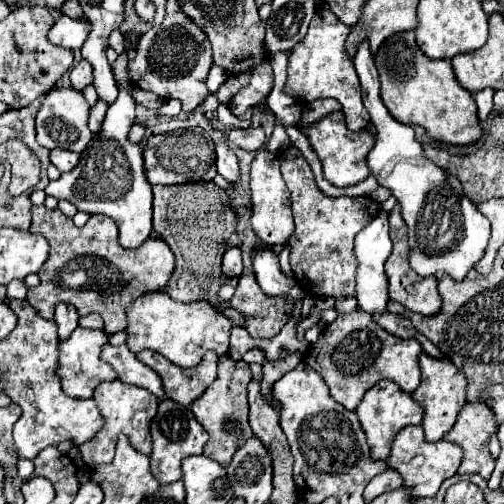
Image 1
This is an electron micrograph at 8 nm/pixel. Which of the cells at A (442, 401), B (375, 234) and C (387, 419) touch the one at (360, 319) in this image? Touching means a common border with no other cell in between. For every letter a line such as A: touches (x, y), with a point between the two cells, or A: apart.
A: touches (420, 372)
B: touches (364, 311)
C: touches (379, 381)

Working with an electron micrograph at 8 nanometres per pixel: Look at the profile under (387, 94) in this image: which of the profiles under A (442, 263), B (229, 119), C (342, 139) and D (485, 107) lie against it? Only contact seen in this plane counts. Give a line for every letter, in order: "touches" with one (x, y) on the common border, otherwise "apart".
A: touches (383, 102)
B: apart
C: apart
D: touches (476, 108)

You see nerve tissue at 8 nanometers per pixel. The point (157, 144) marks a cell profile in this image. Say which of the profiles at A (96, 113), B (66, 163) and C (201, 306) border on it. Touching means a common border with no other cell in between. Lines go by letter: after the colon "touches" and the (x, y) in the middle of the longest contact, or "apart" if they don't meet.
A: apart
B: apart
C: apart

